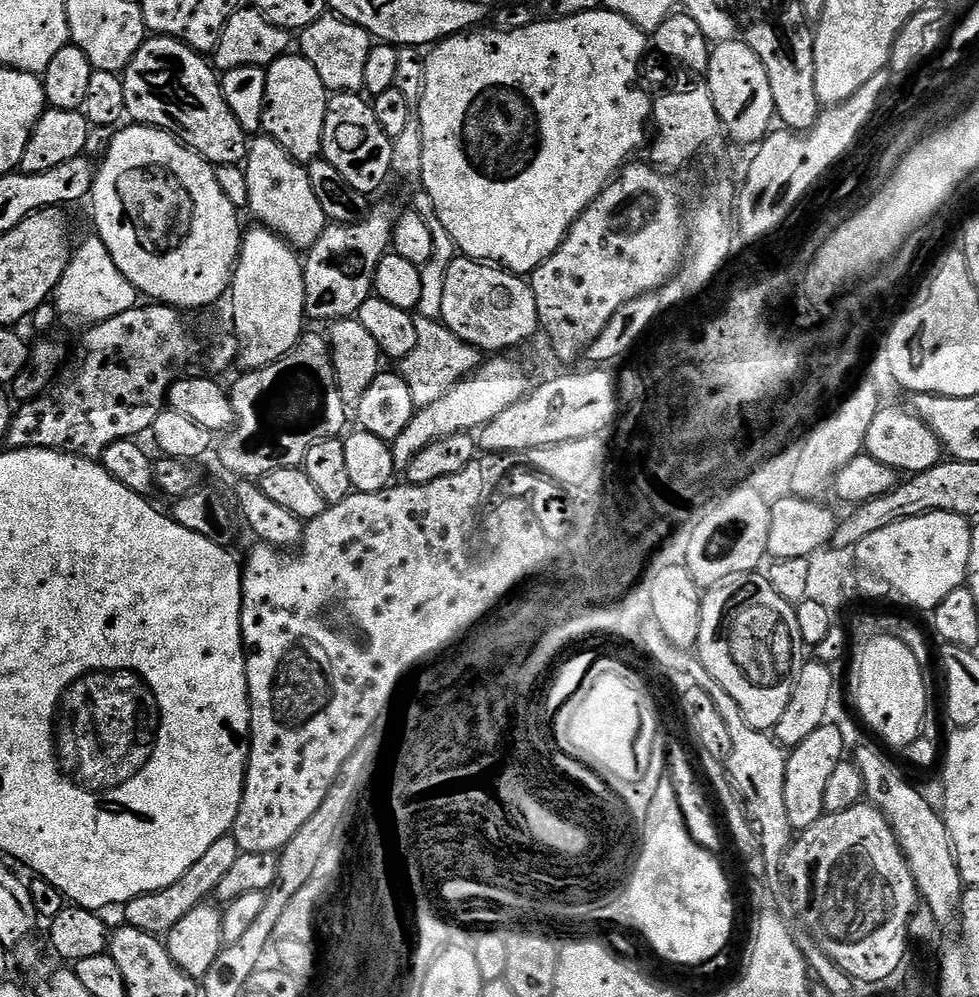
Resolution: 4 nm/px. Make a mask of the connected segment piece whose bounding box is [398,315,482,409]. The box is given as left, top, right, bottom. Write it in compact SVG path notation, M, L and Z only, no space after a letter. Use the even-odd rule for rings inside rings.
M417 315L416 325L418 326L418 346L414 346L414 350L410 350L410 354L406 354L406 358L399 361L398 371L406 386L410 386L410 398L414 398L417 409L421 409L438 402L438 398L442 398L446 390L460 383L464 377L471 376L482 363L482 353L473 344L467 344L465 340L458 338L458 334L450 331L440 320L431 320Z

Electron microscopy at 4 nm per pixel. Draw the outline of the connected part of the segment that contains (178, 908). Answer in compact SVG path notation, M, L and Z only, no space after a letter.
M231 834L218 838L218 842L214 842L214 846L210 846L210 850L206 850L206 854L202 854L202 858L198 858L198 862L194 862L194 866L190 866L182 878L178 878L178 882L157 892L142 894L123 905L123 923L157 938L167 937L168 932L174 930L174 926L178 926L186 914L190 914L190 910L205 903L215 893L218 882L222 882L222 877L230 871L230 866L234 866L240 853L238 842Z

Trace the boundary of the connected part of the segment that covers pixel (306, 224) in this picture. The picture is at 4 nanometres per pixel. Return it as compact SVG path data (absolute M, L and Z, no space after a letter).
M260 134L248 145L248 155L242 164L246 174L246 186L250 186L250 213L257 225L269 228L276 236L280 236L297 250L307 250L318 242L330 221L328 215L318 206L318 197L314 194L314 186L310 186L310 178L305 165L297 162L277 140L267 134Z

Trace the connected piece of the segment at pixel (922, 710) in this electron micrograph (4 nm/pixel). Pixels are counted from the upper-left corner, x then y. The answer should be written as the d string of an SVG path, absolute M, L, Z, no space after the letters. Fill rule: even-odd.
M878 636L865 644L868 645L861 650L846 685L851 707L874 735L881 736L889 744L889 749L903 750L918 738L924 725L924 715L930 711L928 688L924 685L926 673L920 669L918 658L914 658L903 640Z

